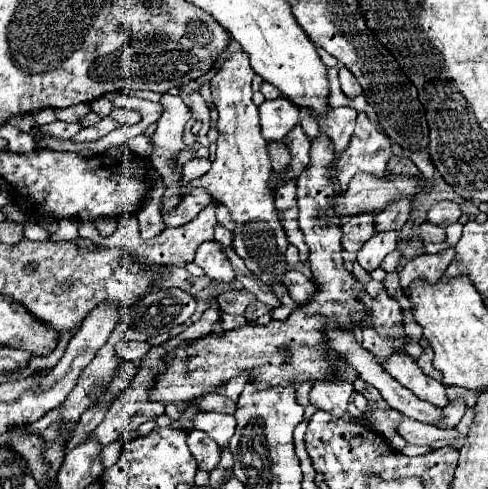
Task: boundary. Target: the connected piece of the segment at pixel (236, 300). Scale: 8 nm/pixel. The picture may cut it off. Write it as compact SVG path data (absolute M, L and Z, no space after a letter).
M232 289L218 297L218 307L222 313L244 315L248 321L256 321L258 317L270 313L270 307L260 303L252 293L244 289Z

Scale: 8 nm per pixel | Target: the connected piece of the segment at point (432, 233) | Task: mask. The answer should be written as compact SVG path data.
M432 223L418 225L416 233L418 233L418 237L424 243L440 243L440 241L446 239L446 229L444 227L438 227L438 225L432 225Z

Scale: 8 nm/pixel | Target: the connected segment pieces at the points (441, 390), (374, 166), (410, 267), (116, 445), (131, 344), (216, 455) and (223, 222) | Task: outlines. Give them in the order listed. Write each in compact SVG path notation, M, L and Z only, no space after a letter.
M394 353L386 359L384 367L386 367L386 371L390 371L390 375L394 375L394 379L398 383L408 387L408 391L412 391L414 395L418 395L418 399L428 401L436 407L446 407L446 403L448 403L446 387L440 381L424 375L420 371L418 363L410 355Z
M360 111L350 147L344 151L336 167L342 191L346 191L348 181L358 171L366 171L372 175L386 173L386 161L390 159L390 155L392 155L390 139L378 129L376 123L368 119L366 113Z
M446 249L444 253L438 253L438 255L414 257L408 265L404 265L404 269L400 273L402 289L406 289L416 279L426 279L428 283L436 283L452 259L454 259L454 249Z
M114 441L114 443L110 443L110 445L106 445L102 449L102 465L104 465L104 471L110 469L118 461L120 451L122 451L122 443L120 441Z
M122 341L116 347L116 355L120 361L140 361L148 351L150 351L150 345L140 341Z
M187 431L188 447L196 459L198 469L210 472L221 459L221 447L203 431Z
M218 205L218 209L216 209L216 217L218 217L218 223L220 223L221 226L230 231L235 229L236 222L232 220L229 210L225 205Z

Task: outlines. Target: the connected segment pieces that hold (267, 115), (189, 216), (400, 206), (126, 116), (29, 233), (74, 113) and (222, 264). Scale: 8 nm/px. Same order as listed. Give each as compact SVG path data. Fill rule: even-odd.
M280 97L274 101L264 101L260 107L260 127L262 137L266 143L280 141L284 135L298 125L300 109L294 107L294 103L288 103L288 99Z
M194 189L190 195L182 197L182 203L178 209L162 215L163 222L166 228L184 225L184 223L192 221L210 203L212 203L212 197L204 189Z
M404 197L400 201L392 203L388 209L374 215L374 231L376 233L400 231L402 225L406 223L406 215L410 215L410 203L412 203L412 199Z
M114 109L110 113L112 119L116 119L120 125L132 126L140 121L140 113L134 109Z
M30 221L24 223L24 237L32 239L32 241L46 241L46 239L50 239L46 229L42 229L38 223L30 223Z
M80 103L80 105L74 105L74 107L64 107L64 109L54 109L54 113L60 121L82 121L82 117L88 111L90 111L88 103Z
M206 241L198 247L194 263L204 269L204 273L218 281L218 283L230 283L234 281L234 269L224 253L224 247L218 241Z

